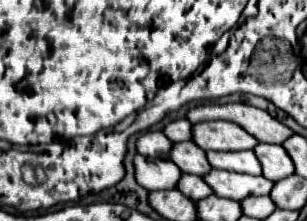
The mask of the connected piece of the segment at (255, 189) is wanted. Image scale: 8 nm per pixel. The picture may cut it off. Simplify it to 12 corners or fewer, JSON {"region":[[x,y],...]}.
{"region":[[209,170],[203,180],[213,194],[239,196],[269,194],[273,182],[263,176]]}

